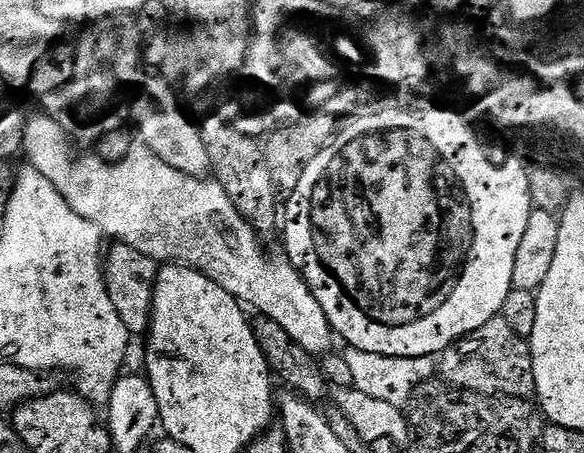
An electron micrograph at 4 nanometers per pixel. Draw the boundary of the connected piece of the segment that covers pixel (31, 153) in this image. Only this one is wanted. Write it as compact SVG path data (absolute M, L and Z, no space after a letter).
M37 113L29 114L24 125L24 146L22 155L27 166L38 169L50 185L78 213L78 217L86 217L99 229L101 236L109 240L125 243L138 253L146 253L146 257L156 260L160 265L179 265L189 267L214 281L214 285L222 285L226 293L230 293L241 304L253 307L263 318L270 321L278 321L286 333L302 349L306 349L311 355L320 357L331 352L334 332L328 324L326 313L322 313L322 305L314 297L314 293L306 285L300 272L288 262L287 258L271 259L264 252L264 247L259 243L258 233L245 219L242 213L226 197L226 189L212 177L197 177L178 173L178 169L170 169L166 161L154 157L154 153L143 149L133 149L125 159L117 163L103 163L95 153L76 155L72 152L70 137L48 115Z

